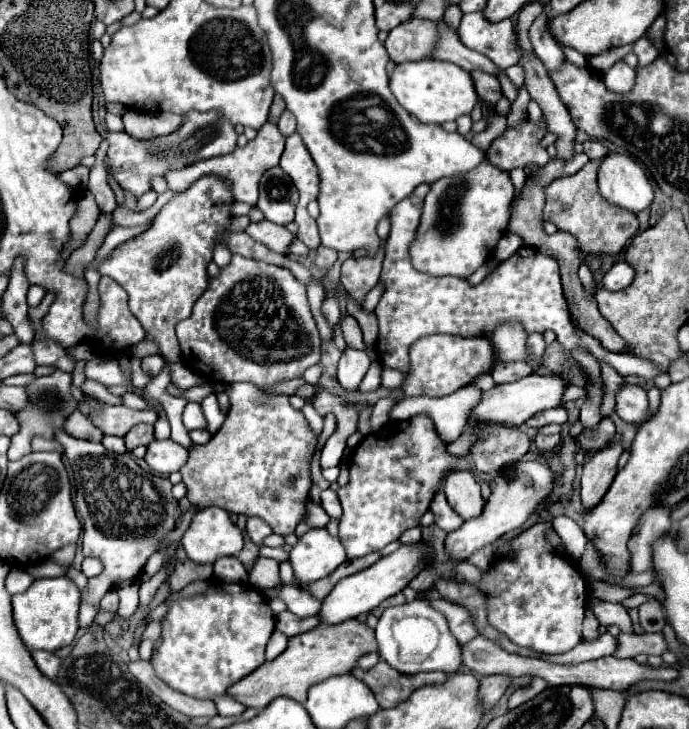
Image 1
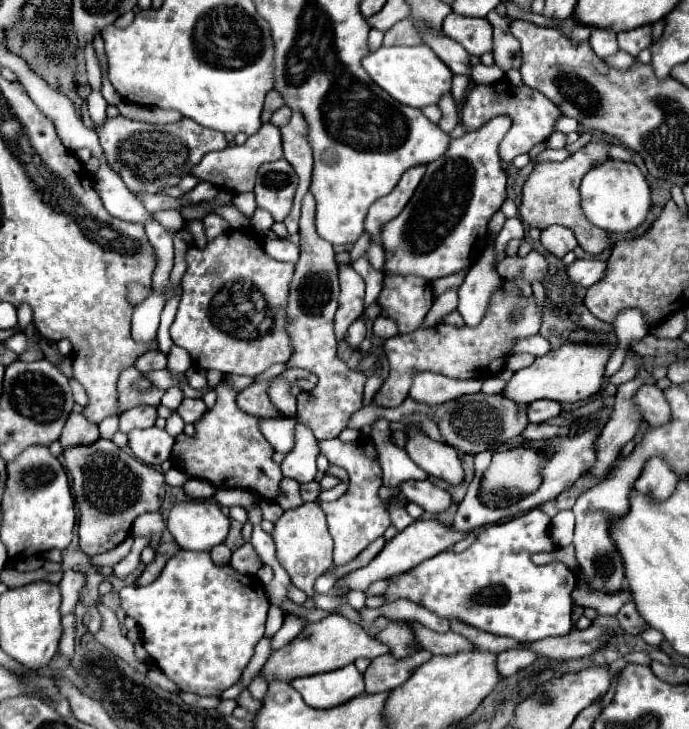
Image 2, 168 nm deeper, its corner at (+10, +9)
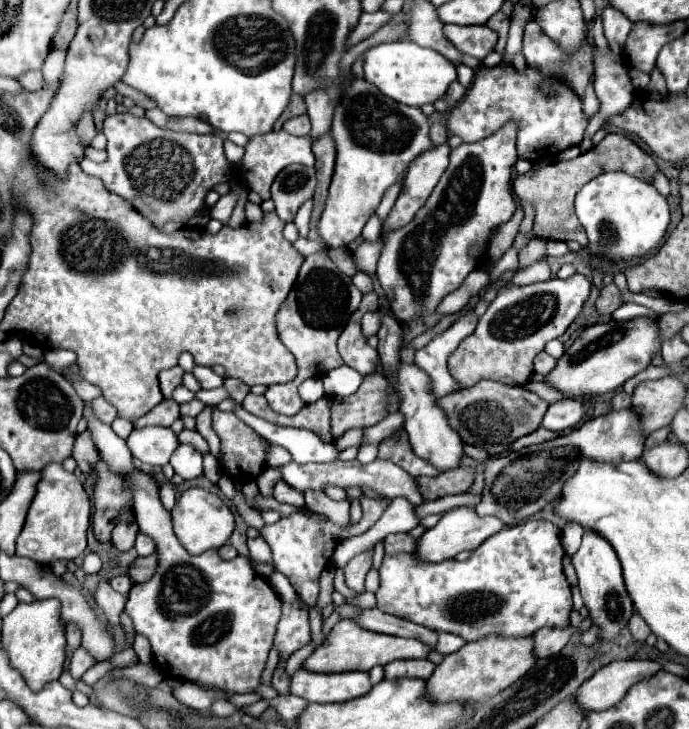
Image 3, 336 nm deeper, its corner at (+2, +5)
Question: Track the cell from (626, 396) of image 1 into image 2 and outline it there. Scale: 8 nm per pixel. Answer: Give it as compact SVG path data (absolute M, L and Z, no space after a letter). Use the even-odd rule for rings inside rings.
M642 384L634 392L632 402L640 410L644 422L648 422L650 426L670 422L670 406L662 396L662 390L656 388L656 384Z

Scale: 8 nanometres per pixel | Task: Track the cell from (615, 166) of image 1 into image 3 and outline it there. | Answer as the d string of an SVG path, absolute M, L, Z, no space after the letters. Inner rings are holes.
M606 172L592 178L576 194L576 216L588 234L586 250L614 264L638 260L654 252L670 224L666 198L652 186L626 172Z

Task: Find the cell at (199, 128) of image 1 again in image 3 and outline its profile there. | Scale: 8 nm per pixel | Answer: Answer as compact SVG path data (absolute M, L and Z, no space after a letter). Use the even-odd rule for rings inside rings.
M114 114L104 120L104 136L108 138L108 160L102 164L96 164L96 170L90 170L86 174L96 176L104 182L108 190L128 200L142 216L146 216L156 228L164 226L166 222L178 222L186 224L190 218L206 210L204 198L206 194L216 186L230 178L230 166L224 156L222 138L218 134L184 134L184 132L172 132L158 128L148 118L138 118L132 114Z

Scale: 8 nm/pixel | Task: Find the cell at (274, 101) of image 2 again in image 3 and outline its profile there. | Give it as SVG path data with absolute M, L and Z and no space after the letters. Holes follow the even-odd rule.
M292 94L292 100L290 100L288 108L286 108L286 110L284 110L284 114L276 120L274 130L280 130L280 128L282 128L282 124L284 124L286 120L290 120L290 118L294 118L294 116L300 116L300 114L306 114L306 104L304 104L304 98L302 98L300 94Z

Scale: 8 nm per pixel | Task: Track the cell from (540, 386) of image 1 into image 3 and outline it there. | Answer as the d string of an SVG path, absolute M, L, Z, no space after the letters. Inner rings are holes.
M634 318L628 322L604 322L586 328L572 346L558 360L556 368L550 376L546 376L548 384L578 396L590 394L606 394L620 388L628 378L646 370L652 358L660 352L660 326L656 318Z

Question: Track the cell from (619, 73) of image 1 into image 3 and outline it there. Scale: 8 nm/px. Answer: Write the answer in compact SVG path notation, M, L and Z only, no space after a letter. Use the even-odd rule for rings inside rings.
M606 4L604 12L602 12L602 20L604 20L604 34L608 40L608 46L616 52L624 50L624 42L628 38L628 32L632 30L632 22L614 6Z

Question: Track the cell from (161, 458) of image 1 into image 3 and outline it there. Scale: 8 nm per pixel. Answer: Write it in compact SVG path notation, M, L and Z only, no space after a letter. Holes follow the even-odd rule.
M144 426L134 428L132 434L126 438L126 444L136 460L150 466L164 466L176 450L178 438L170 428Z

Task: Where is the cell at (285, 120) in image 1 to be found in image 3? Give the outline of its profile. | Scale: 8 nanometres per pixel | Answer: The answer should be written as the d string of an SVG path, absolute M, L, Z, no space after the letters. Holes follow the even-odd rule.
M304 114L304 116L296 116L296 118L292 118L292 120L288 120L286 124L284 124L284 130L288 132L288 134L292 134L292 136L308 136L310 134L310 118Z

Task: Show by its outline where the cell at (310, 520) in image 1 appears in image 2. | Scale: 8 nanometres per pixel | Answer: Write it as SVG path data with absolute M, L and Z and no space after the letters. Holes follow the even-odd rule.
M292 478L282 480L278 504L282 506L282 510L294 510L294 508L304 504L304 500L300 496L300 484L296 480L292 480Z

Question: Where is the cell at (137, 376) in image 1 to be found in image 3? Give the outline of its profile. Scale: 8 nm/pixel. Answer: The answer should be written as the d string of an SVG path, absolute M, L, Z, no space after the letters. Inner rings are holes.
M223 387L214 390L199 390L195 393L195 398L204 402L206 405L217 406L223 400L230 397L228 391Z

